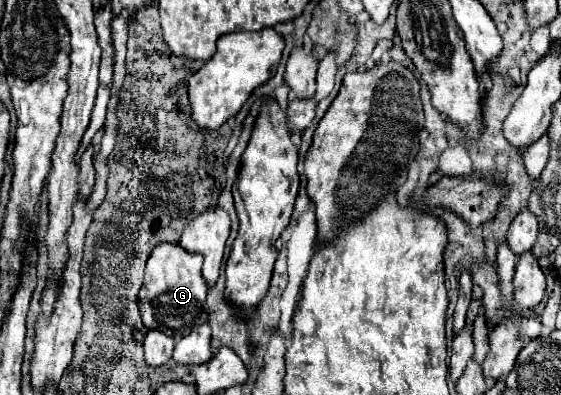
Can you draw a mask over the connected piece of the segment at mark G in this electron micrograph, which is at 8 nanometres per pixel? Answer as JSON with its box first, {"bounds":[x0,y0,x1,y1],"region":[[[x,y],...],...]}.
{"bounds":[139,243,209,367],"region":[[[161,243],[153,249],[145,267],[143,287],[139,291],[139,311],[143,325],[147,329],[157,329],[157,331],[149,331],[143,341],[147,365],[151,367],[165,365],[173,357],[175,341],[185,337],[189,329],[201,325],[201,321],[207,321],[205,295],[209,287],[201,277],[201,265],[203,265],[203,257],[197,253],[187,253],[185,249],[181,249],[181,245]]]}

